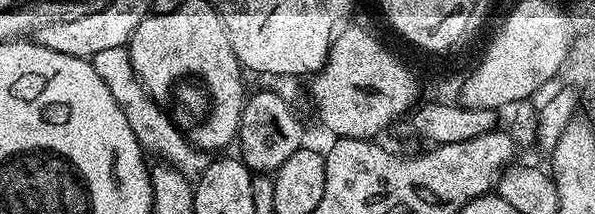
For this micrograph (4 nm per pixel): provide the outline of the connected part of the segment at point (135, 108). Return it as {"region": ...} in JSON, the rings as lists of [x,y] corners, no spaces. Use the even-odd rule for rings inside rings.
{"region":[[[114,46],[114,48],[102,50],[100,54],[93,56],[91,63],[95,74],[99,74],[99,78],[103,78],[103,82],[107,82],[111,94],[115,94],[115,102],[119,102],[119,110],[123,110],[123,114],[127,114],[127,122],[131,122],[131,130],[135,130],[135,138],[141,143],[146,153],[153,155],[154,152],[157,158],[166,164],[172,164],[190,178],[205,171],[210,157],[202,149],[193,147],[186,140],[184,132],[173,124],[173,119],[169,117],[168,111],[154,102],[145,91],[144,86],[137,81],[137,75],[129,61],[128,47]]]}

